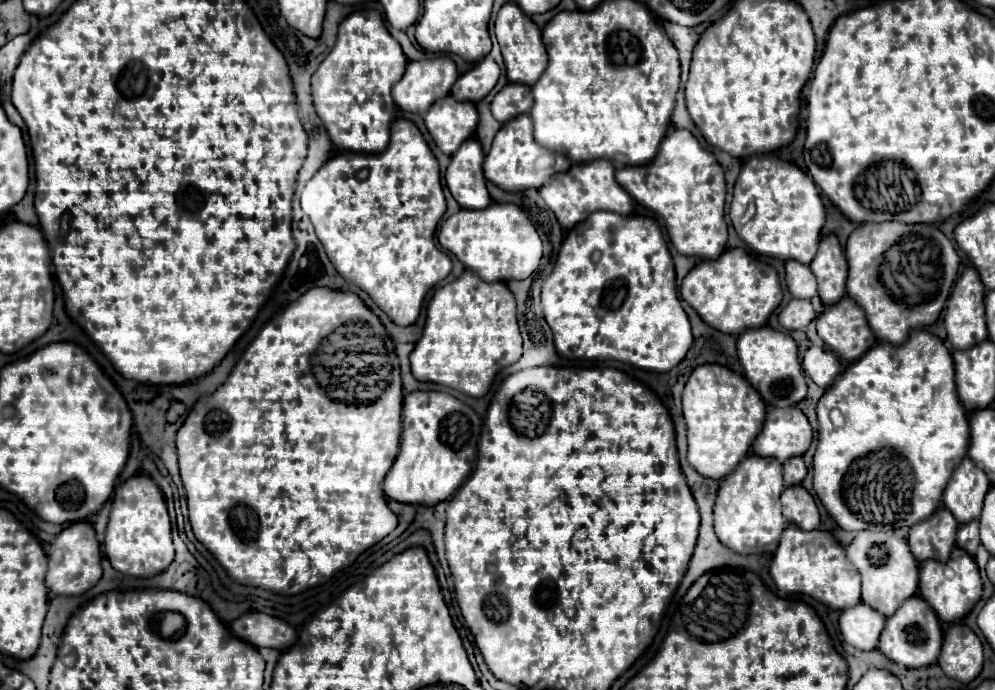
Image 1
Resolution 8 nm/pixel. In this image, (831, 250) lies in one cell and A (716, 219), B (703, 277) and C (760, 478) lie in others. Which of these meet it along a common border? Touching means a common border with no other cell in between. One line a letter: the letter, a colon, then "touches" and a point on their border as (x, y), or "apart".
A: apart
B: apart
C: apart

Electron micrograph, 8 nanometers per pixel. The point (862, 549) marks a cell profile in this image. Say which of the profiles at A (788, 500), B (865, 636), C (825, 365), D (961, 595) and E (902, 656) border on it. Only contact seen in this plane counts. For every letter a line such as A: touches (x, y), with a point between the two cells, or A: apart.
A: apart
B: touches (874, 609)
C: apart
D: touches (919, 578)
E: touches (900, 605)

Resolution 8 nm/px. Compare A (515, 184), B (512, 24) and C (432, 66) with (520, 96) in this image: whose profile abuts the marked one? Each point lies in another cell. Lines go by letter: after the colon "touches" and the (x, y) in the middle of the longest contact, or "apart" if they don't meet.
A: touches (514, 117)
B: touches (520, 83)
C: apart

